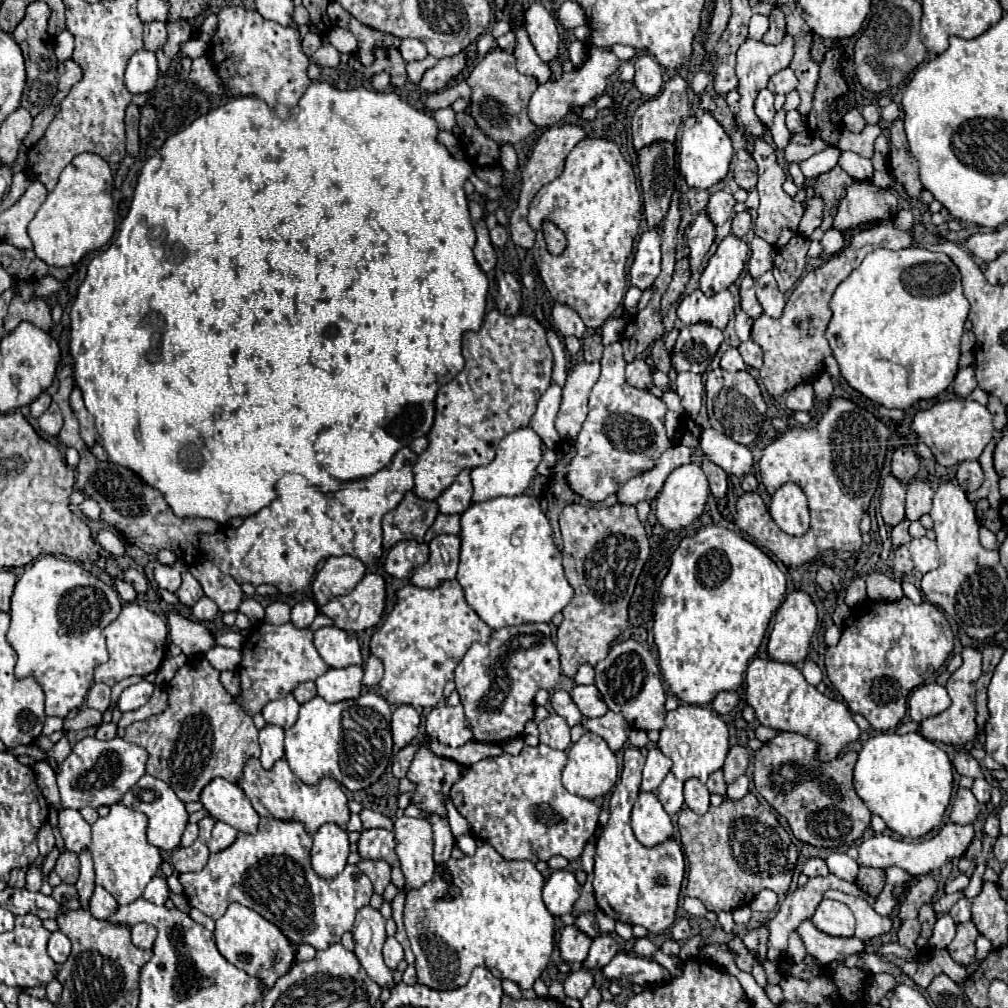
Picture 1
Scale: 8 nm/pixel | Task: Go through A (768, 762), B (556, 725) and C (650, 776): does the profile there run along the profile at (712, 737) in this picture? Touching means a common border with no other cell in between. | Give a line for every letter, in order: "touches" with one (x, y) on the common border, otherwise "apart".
A: apart
B: apart
C: touches (665, 755)

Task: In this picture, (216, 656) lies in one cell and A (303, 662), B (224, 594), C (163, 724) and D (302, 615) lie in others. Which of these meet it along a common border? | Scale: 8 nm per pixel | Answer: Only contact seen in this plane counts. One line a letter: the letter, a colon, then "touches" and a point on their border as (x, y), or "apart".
A: touches (240, 661)
B: apart
C: touches (212, 665)
D: apart

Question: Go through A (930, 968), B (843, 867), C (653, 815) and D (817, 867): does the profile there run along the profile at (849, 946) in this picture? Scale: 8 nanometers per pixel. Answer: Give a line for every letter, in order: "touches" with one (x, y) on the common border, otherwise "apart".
A: apart
B: apart
C: apart
D: apart

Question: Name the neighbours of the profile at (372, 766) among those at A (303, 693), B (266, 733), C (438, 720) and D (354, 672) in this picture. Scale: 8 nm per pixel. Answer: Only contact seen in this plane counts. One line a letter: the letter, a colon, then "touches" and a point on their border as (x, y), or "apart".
A: touches (309, 700)
B: touches (284, 744)
C: apart
D: touches (338, 701)

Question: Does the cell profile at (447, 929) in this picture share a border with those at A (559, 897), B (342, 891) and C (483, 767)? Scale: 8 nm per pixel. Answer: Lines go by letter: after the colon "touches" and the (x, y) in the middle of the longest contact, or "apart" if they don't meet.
A: touches (544, 903)
B: apart
C: touches (502, 855)

